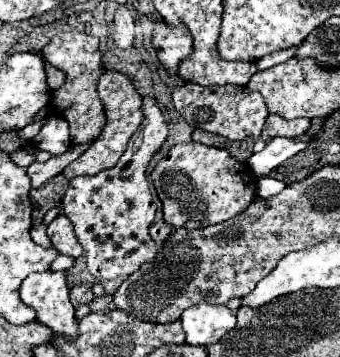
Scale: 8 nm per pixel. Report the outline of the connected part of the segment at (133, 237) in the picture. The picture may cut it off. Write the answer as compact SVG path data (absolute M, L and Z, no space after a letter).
M140 92L142 96L142 112L144 112L144 120L140 122L138 130L132 134L126 152L122 154L122 158L118 160L118 164L114 168L102 170L100 174L94 176L76 176L70 180L70 186L62 198L62 212L64 216L70 218L70 222L74 224L74 232L84 248L86 254L86 266L88 272L98 280L114 280L114 278L128 278L132 272L136 272L144 262L152 260L156 256L156 244L152 242L148 230L156 220L156 212L158 206L152 200L150 194L150 182L146 178L146 168L152 160L152 156L158 152L158 148L162 146L162 142L168 136L168 126L164 120L164 114L160 112L156 100L152 96L146 96L144 92Z

